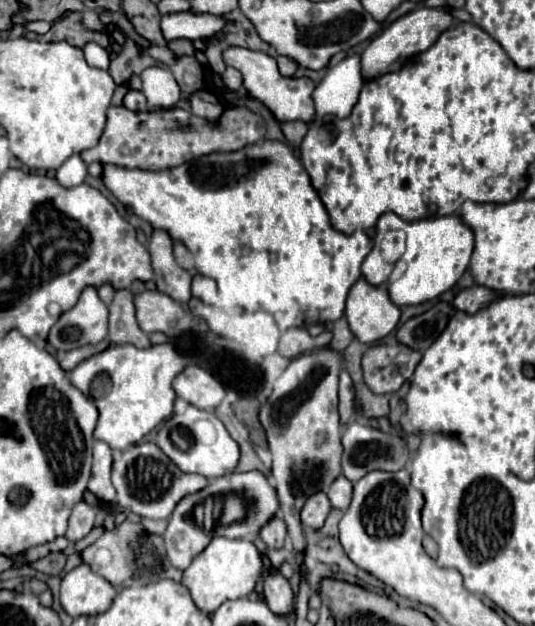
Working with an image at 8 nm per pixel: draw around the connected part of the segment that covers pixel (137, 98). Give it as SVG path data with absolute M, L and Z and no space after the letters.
M128 90L128 94L124 96L124 106L128 110L146 110L148 108L148 102L146 102L146 98L144 98L142 92Z

